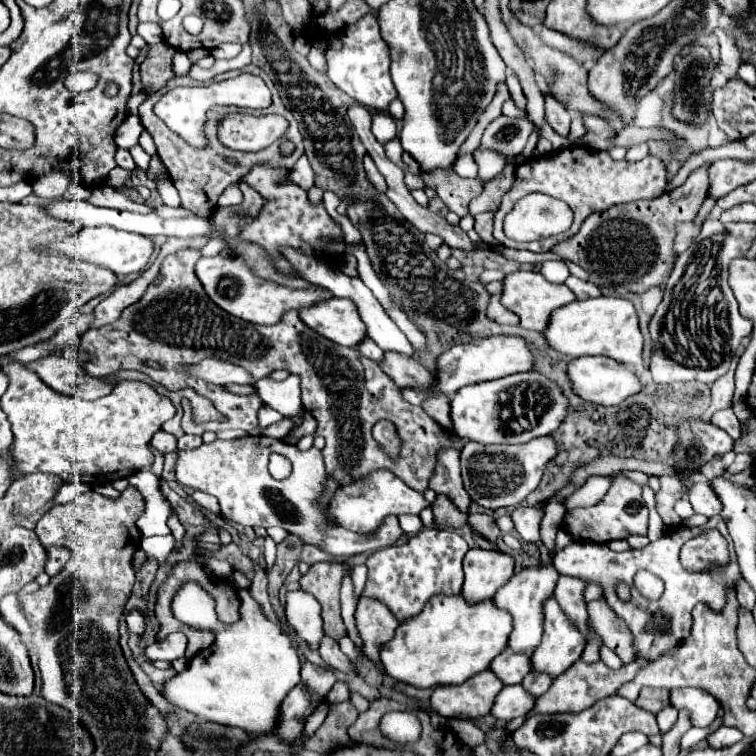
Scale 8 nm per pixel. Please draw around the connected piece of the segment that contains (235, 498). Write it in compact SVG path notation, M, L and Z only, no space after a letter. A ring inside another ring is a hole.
M247 435L238 440L216 440L194 450L180 450L176 478L184 486L216 496L224 518L244 526L282 526L300 536L306 544L314 544L334 558L348 558L360 552L394 546L404 536L397 516L387 516L379 528L369 533L332 528L330 522L326 522L326 510L316 504L326 480L322 452L316 448L300 452L296 446L268 436L252 438ZM274 452L284 454L292 462L292 474L286 480L274 480L268 472L268 456Z

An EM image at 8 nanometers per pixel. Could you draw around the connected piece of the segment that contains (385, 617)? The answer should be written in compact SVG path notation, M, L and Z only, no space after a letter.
M364 596L358 602L354 618L356 618L356 628L360 632L360 638L364 640L362 652L374 664L380 666L382 662L378 658L378 650L382 642L388 642L390 638L394 638L394 632L400 626L400 622L394 618L388 606L384 606L380 600L364 598Z

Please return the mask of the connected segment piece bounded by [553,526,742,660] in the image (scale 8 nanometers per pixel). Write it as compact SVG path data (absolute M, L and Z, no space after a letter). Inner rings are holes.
M676 526L668 530L656 542L650 542L646 548L626 550L626 552L612 552L608 546L598 546L598 544L588 544L588 542L572 542L570 546L566 546L555 555L553 563L559 574L577 577L586 580L589 584L600 586L604 590L602 596L606 596L608 606L616 612L616 616L620 616L630 626L638 656L642 660L654 660L664 650L678 646L678 642L684 638L684 630L688 634L688 626L692 622L690 612L698 602L706 602L718 612L722 612L722 608L726 606L728 590L734 590L736 582L742 578L732 544L730 544L730 566L718 570L716 574L684 570L684 566L680 564L680 548L686 540L694 538L698 532L700 532L698 528ZM638 570L648 570L664 580L666 590L658 602L650 602L638 590L632 590L630 604L624 604L616 596L614 592L616 582L634 584L634 574Z

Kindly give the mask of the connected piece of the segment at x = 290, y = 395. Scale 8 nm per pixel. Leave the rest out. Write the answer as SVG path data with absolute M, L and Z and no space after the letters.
M288 376L284 382L264 378L258 382L258 394L270 408L280 412L284 418L302 416L304 412L300 402L300 382L296 376Z

